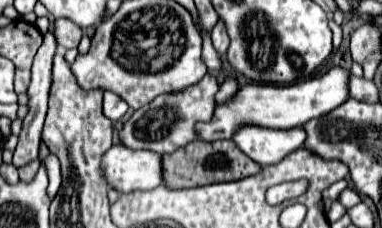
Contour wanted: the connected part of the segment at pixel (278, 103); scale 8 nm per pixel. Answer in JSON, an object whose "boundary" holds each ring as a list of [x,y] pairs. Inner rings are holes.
{"boundary":[[[331,67],[327,73],[321,77],[313,77],[301,83],[293,85],[243,85],[237,95],[225,103],[217,105],[213,121],[209,123],[199,123],[199,137],[203,141],[217,141],[217,139],[231,139],[231,135],[237,131],[239,125],[251,123],[251,125],[261,125],[261,127],[273,127],[273,129],[291,129],[291,127],[301,127],[309,119],[327,115],[329,111],[337,109],[349,99],[349,71],[343,67]]]}

